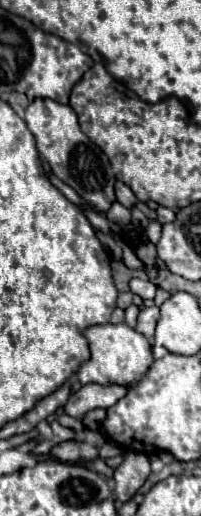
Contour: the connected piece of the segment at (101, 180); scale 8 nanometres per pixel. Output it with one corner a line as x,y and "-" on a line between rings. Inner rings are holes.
37,99
25,109
25,123
37,139
37,149
51,165
51,171
69,187
73,187
97,213
107,213
115,201
115,173
109,165
105,153
83,135
77,115
69,105
61,105
57,101
-
109,181
109,185
107,185

